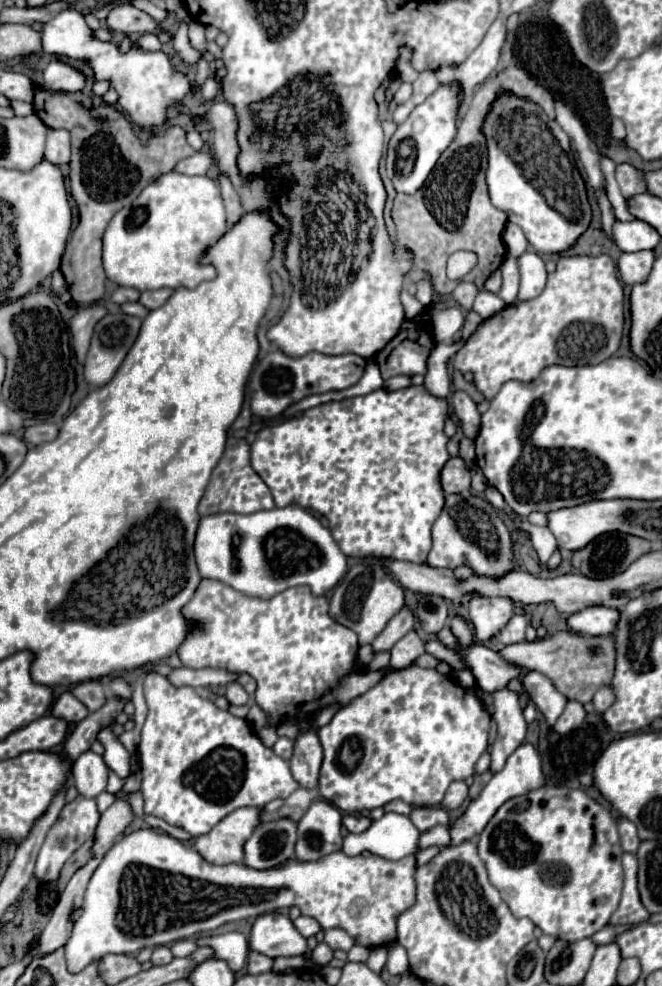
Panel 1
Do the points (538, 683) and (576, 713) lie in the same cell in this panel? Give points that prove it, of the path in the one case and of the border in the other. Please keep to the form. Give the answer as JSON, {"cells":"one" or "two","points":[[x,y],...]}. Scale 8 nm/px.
{"cells":"two","points":[[552,728],[555,726],[557,719],[563,714],[570,700]]}

